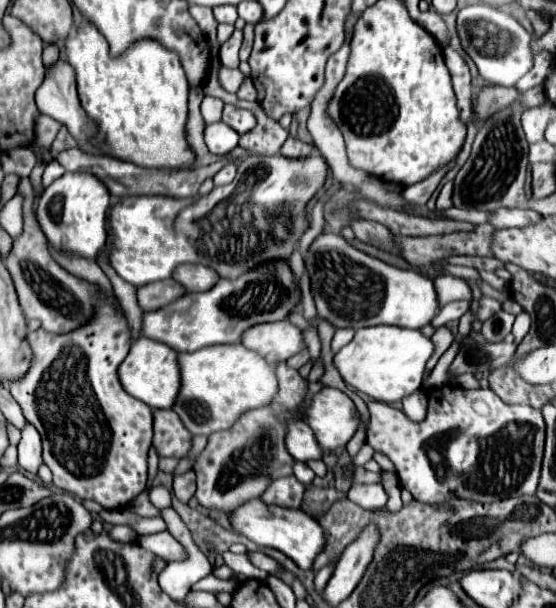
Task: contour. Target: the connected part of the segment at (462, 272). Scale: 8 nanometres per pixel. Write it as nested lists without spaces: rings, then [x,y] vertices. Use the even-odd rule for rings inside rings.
[[[442,259],[441,263],[445,265],[445,269],[450,274],[455,275],[456,277],[463,278],[468,283],[472,290],[473,300],[480,300],[482,294],[478,287],[478,282],[481,280],[481,278],[479,272],[476,269],[465,266],[449,265],[449,263],[445,263],[445,259]]]

